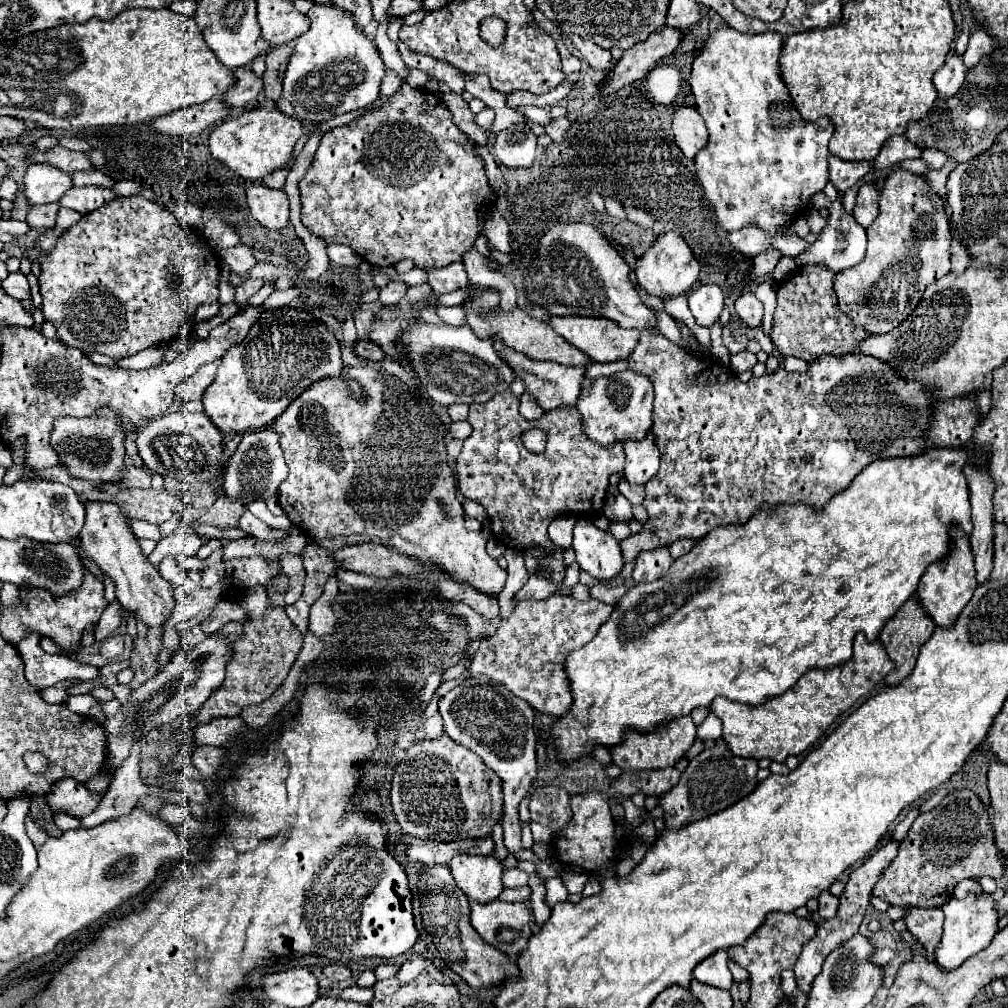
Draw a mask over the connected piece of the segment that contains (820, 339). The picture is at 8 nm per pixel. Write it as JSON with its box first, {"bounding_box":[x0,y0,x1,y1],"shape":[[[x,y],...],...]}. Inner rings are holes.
{"bounding_box":[770,266,872,362],"shape":[[[816,266],[816,276],[792,276],[780,284],[778,306],[774,312],[774,324],[770,332],[770,340],[778,354],[814,362],[824,354],[844,356],[856,352],[858,346],[868,336],[872,336],[868,330],[856,326],[852,318],[838,308],[834,278],[836,278],[834,270]]]}

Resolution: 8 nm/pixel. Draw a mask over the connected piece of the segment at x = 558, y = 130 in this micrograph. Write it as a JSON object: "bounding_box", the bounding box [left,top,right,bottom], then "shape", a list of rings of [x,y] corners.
{"bounding_box":[545,117,571,143],"shape":[[[566,117],[553,118],[552,122],[545,126],[545,132],[556,143],[564,141],[564,134],[570,129],[571,122]]]}

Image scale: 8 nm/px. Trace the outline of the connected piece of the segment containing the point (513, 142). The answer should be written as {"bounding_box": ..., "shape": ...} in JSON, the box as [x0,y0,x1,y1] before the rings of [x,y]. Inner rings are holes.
{"bounding_box":[492,124,538,168],"shape":[[[524,124],[510,126],[500,130],[496,142],[492,144],[492,152],[502,166],[508,168],[526,168],[534,162],[538,136]]]}

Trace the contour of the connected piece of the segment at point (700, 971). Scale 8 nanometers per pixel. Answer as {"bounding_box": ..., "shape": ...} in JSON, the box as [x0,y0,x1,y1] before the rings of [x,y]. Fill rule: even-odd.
{"bounding_box":[694,950,732,990],"shape":[[[718,950],[710,958],[706,958],[706,962],[698,964],[694,968],[694,978],[698,982],[702,982],[702,984],[716,986],[716,988],[722,988],[722,990],[730,990],[732,974],[728,970],[728,954],[726,954],[726,950]]]}

